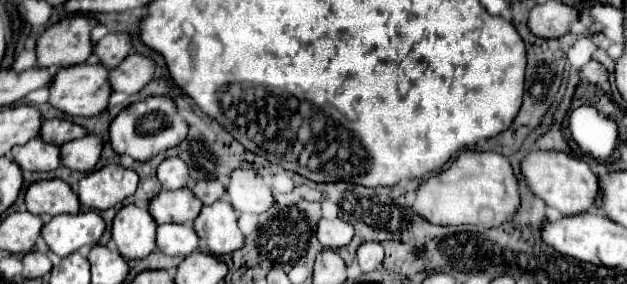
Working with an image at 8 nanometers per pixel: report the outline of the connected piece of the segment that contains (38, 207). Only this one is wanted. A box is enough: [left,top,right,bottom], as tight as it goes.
[25,178,81,220]

